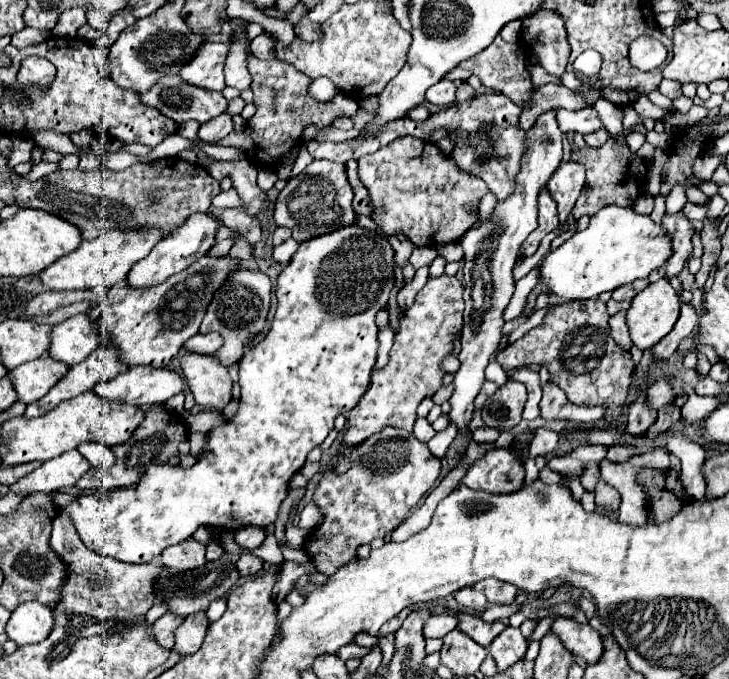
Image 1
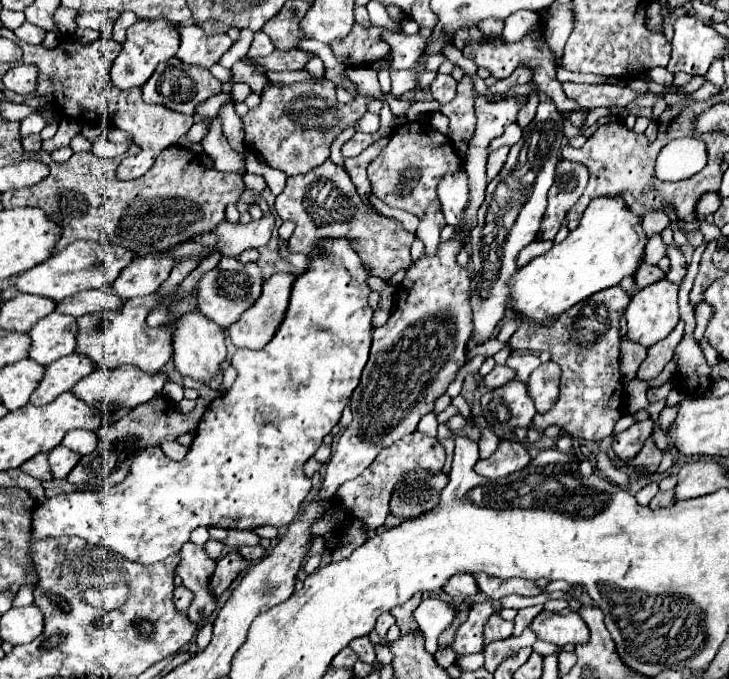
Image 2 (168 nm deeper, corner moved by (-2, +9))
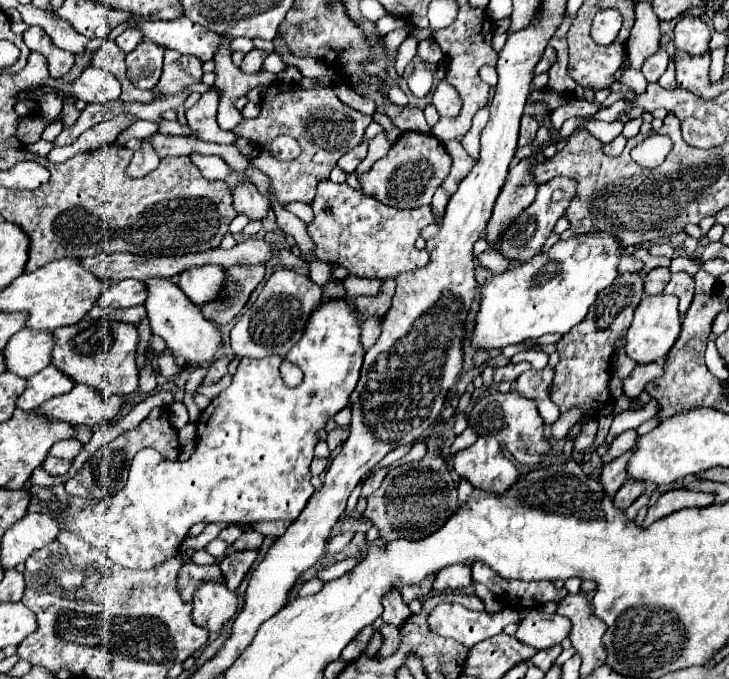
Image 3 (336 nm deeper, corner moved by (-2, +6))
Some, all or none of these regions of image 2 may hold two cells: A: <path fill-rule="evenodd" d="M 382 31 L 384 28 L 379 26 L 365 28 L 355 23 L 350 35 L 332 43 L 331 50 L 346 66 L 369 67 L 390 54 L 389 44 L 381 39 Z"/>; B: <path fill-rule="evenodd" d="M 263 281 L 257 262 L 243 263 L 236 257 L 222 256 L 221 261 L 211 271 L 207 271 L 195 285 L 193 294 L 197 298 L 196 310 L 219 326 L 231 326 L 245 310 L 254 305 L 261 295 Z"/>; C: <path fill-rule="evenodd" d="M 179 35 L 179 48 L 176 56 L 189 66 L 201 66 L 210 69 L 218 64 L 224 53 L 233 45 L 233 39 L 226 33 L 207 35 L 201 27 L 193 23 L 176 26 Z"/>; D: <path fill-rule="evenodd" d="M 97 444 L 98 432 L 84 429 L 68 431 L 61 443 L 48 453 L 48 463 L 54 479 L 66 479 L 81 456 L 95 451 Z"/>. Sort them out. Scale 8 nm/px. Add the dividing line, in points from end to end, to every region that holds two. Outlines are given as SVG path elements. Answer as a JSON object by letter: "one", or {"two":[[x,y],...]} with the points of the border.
{"A":"one","B":"one","C":"one","D":{"two":[[60,444],[74,450],[80,456]]}}

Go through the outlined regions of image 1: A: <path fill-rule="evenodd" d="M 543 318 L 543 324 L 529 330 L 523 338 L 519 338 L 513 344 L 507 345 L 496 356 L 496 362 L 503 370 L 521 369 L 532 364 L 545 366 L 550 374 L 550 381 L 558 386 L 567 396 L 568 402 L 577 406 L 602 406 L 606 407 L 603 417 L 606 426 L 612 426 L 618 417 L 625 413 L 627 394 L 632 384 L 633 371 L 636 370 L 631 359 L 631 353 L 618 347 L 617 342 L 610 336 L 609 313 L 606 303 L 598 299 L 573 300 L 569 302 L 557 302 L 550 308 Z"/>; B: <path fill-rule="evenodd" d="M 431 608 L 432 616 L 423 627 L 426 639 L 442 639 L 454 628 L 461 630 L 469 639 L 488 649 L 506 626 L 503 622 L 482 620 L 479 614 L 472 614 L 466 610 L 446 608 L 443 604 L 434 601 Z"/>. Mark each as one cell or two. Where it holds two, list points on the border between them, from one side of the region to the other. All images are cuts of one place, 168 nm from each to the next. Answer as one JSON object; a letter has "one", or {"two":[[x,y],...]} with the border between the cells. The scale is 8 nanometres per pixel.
{"A":"one","B":{"two":[[432,614],[448,613],[452,615],[457,620],[456,627]]}}

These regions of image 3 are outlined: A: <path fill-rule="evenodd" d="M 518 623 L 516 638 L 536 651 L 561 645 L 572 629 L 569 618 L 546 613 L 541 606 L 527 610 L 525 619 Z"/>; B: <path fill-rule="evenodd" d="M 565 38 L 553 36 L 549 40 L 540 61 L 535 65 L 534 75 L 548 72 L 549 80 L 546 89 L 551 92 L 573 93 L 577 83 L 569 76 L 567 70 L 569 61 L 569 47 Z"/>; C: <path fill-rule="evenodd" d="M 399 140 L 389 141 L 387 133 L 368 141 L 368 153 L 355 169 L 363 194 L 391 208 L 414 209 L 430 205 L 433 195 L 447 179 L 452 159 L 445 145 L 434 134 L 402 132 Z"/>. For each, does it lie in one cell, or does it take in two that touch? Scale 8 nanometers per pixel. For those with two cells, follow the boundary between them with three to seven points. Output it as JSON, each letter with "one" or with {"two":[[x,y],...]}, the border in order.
{"A":"one","B":{"two":[[549,44],[555,51],[555,60],[548,71]]},"C":{"two":[[392,144],[384,156],[358,177]]}}

